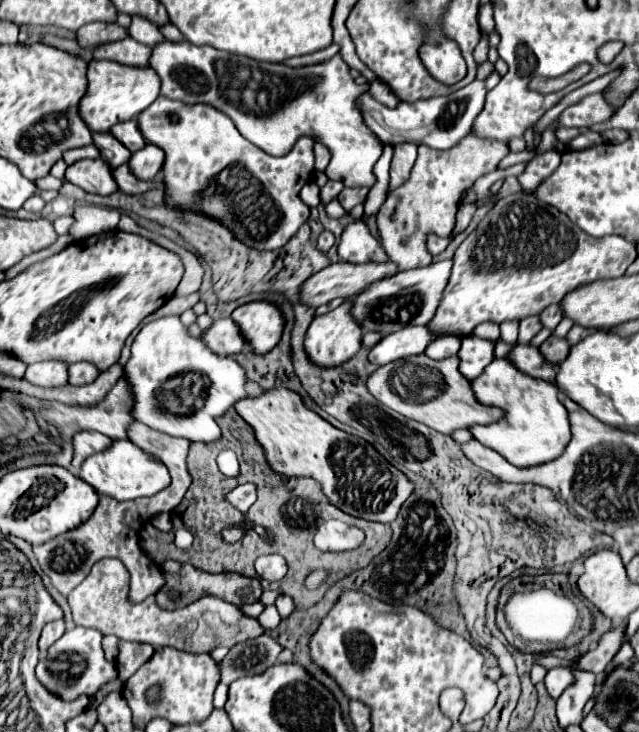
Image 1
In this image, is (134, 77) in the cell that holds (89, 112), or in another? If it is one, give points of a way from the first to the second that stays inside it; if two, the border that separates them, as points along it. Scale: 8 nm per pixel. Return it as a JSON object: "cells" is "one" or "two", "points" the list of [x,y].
{"cells":"one","points":[[86,108],[116,91]]}

